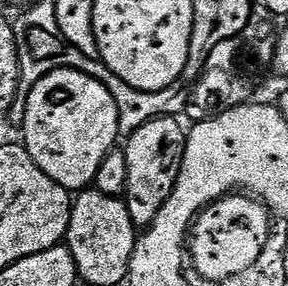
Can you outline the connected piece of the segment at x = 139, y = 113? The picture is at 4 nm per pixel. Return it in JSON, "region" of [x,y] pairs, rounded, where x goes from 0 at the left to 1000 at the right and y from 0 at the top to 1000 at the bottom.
{"region":[[[677,70],[674,119],[660,140],[660,203],[625,262],[625,276],[583,318],[493,325],[483,311],[444,304],[444,290],[431,290],[431,276],[417,276],[396,255],[368,248],[351,259],[351,283],[375,304],[375,318],[396,339],[396,357],[410,367],[413,483],[448,486],[476,451],[500,444],[500,430],[535,423],[549,409],[594,406],[608,388],[628,385],[642,371],[660,315],[674,308],[677,290],[688,287],[688,266],[701,255],[722,161],[733,147],[771,143],[771,101],[785,101],[785,115],[799,115],[799,87],[753,87],[753,80],[743,87],[701,87],[688,70]]]}

